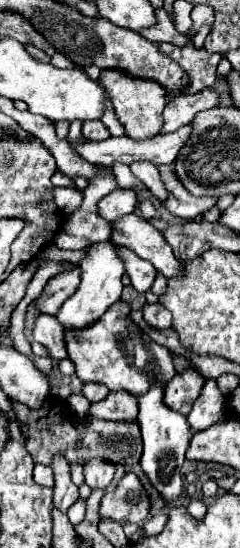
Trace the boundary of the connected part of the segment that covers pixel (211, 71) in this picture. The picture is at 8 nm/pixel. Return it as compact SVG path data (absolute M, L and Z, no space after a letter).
M192 40L184 46L172 46L172 44L158 44L164 54L168 54L172 60L176 60L190 76L190 86L184 90L186 94L196 94L198 90L204 90L216 82L216 66L222 60L220 54L208 54L204 48L194 48Z

